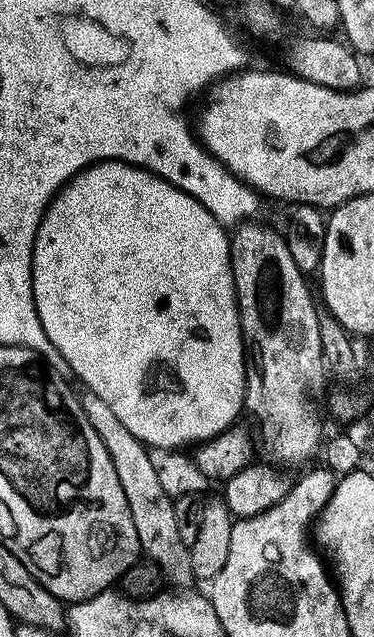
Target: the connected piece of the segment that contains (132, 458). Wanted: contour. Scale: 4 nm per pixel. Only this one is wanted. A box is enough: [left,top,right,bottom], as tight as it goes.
[79,390,196,588]

